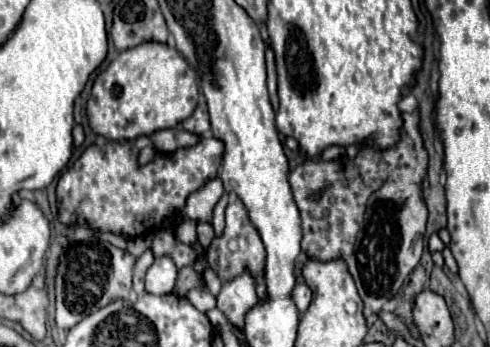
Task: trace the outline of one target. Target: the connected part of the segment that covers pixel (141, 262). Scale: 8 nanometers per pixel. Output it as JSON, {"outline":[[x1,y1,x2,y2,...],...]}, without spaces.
{"outline":[[148,249,148,251,144,251,138,259,136,259,136,263,134,263,134,291,140,295,140,293,144,293,144,277,146,277,146,271,148,271,148,267,154,263,154,253,152,253,152,249]]}

